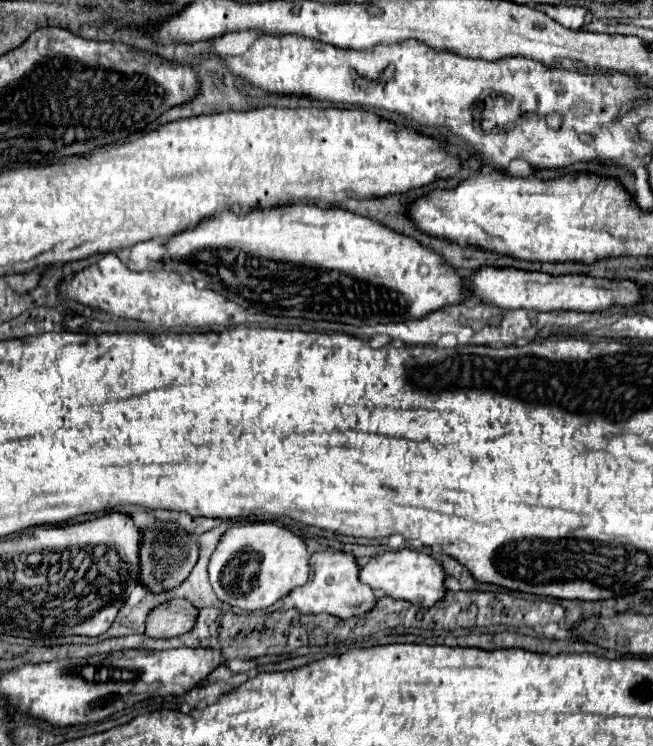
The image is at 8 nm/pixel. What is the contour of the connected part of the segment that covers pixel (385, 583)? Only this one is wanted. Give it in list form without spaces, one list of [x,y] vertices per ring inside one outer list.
[[[389,550],[373,560],[369,560],[365,566],[361,566],[359,578],[363,584],[369,584],[375,592],[383,592],[385,596],[399,598],[399,600],[409,600],[419,606],[433,606],[437,600],[443,598],[443,578],[445,572],[443,568],[427,554],[419,554],[413,550]]]

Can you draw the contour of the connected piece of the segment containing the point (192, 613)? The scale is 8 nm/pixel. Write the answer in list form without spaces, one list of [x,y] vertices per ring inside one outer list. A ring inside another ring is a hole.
[[[169,600],[153,608],[145,622],[145,634],[151,638],[175,638],[189,632],[195,624],[197,608],[189,600]]]

